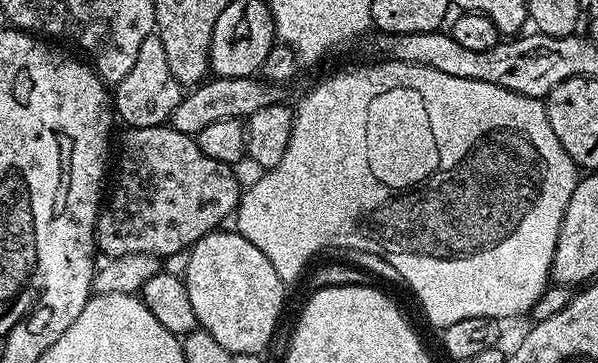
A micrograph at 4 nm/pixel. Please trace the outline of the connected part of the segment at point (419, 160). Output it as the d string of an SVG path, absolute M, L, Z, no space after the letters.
M384 58L384 59L381 59L381 61L382 61L382 62L381 62L381 64L368 64L368 65L366 65L366 66L365 66L365 68L348 68L348 69L346 69L346 70L345 70L345 72L340 72L340 73L338 73L338 74L337 74L337 76L328 76L328 77L326 77L326 78L325 78L325 80L324 80L324 81L322 81L322 82L321 82L321 84L316 84L316 85L314 85L314 86L313 86L313 88L312 88L312 89L310 89L310 90L309 90L309 92L308 92L308 93L306 93L306 94L305 94L305 96L304 96L304 101L302 101L302 102L301 102L301 104L300 104L300 105L298 105L298 106L297 106L297 105L295 105L295 108L294 108L294 115L293 115L293 118L292 118L292 133L291 133L291 134L290 134L290 146L288 146L288 147L287 147L287 148L286 148L286 154L285 154L285 155L284 155L284 157L283 157L283 158L282 158L282 162L278 162L278 166L274 166L274 167L273 167L273 168L269 168L269 169L267 169L267 171L265 171L265 172L264 172L264 173L263 173L263 174L260 174L260 177L258 177L258 178L257 178L257 180L256 180L256 181L254 181L254 182L253 182L253 184L252 184L252 185L250 185L250 186L249 186L249 188L248 188L248 185L247 185L247 187L245 187L245 188L244 188L244 189L243 189L243 191L241 191L241 194L240 194L240 203L239 203L239 204L237 204L237 205L236 205L236 210L235 210L235 214L236 214L236 216L237 216L237 224L236 224L236 226L235 226L235 231L237 231L237 232L240 232L240 233L241 233L241 234L242 234L242 238L246 238L246 239L247 239L247 240L249 240L249 241L250 241L250 242L254 242L254 243L255 243L255 244L256 244L256 245L257 245L257 246L258 246L258 250L262 250L262 254L266 254L266 258L270 258L270 266L274 266L274 270L278 270L278 278L279 278L279 279L280 279L280 280L283 280L283 281L284 281L284 283L285 283L285 285L288 285L288 286L292 286L292 283L294 283L294 282L295 282L295 280L296 280L296 279L298 279L298 278L299 278L299 276L300 276L300 275L302 275L302 274L303 274L303 272L304 272L304 267L306 267L306 266L307 266L307 264L308 264L308 263L310 263L310 262L311 262L311 260L312 260L312 255L314 255L314 254L315 254L315 252L324 252L324 251L326 251L326 250L327 250L327 248L353 248L353 250L354 250L354 251L356 251L356 252L369 252L369 254L370 254L370 255L372 255L372 256L381 256L381 258L382 258L382 259L384 259L384 260L385 260L385 262L386 262L386 263L388 263L388 264L389 264L389 266L390 266L390 267L392 267L392 268L393 268L393 270L394 270L394 271L396 271L396 272L397 272L397 274L398 274L398 275L400 275L400 276L401 276L401 278L402 278L402 279L404 279L404 280L405 280L405 282L406 282L406 283L408 283L408 284L409 284L409 286L410 286L410 287L412 287L412 292L413 292L413 294L414 294L414 295L416 295L416 296L417 296L417 298L418 298L418 299L420 299L420 304L421 304L421 306L422 306L422 307L424 307L424 312L425 312L425 314L426 314L426 315L428 315L428 320L429 320L429 322L430 322L430 323L432 323L432 324L433 324L433 326L434 326L434 327L436 327L436 330L442 330L442 329L444 329L444 328L445 328L445 327L446 327L446 326L450 326L450 325L451 325L451 324L453 324L453 323L454 323L454 322L462 322L462 318L494 318L494 319L495 319L495 320L498 320L498 321L501 321L501 322L504 322L504 321L507 321L507 320L506 320L506 318L507 318L507 316L520 316L520 315L522 315L522 314L523 314L523 312L524 312L524 315L525 315L525 314L528 314L528 313L531 313L531 311L532 311L532 307L533 307L533 306L535 306L535 304L536 304L536 303L538 303L538 301L540 301L540 299L541 299L541 298L542 298L542 294L543 294L543 293L544 293L544 292L545 292L545 291L546 291L546 290L547 290L547 289L548 289L548 287L549 287L549 286L550 286L550 277L551 277L551 275L552 275L552 259L553 259L553 258L554 258L554 250L555 250L555 249L556 249L556 243L557 243L557 242L558 242L558 234L559 234L559 233L560 233L560 227L561 227L561 226L562 226L562 218L563 218L563 217L564 217L564 215L565 215L565 214L566 214L566 206L570 206L570 194L574 194L574 190L575 190L575 189L576 189L576 181L577 181L577 179L578 179L578 169L577 169L577 167L576 167L576 164L575 164L575 163L574 163L574 162L573 162L573 161L572 161L572 159L571 159L571 158L570 158L570 154L566 154L566 150L562 150L562 142L558 142L558 137L556 137L556 136L555 136L555 134L554 134L554 129L553 129L553 128L552 128L552 127L551 127L551 126L550 126L550 118L549 118L549 117L548 117L548 115L547 115L547 114L546 114L546 110L545 110L545 109L544 109L544 106L545 106L545 101L544 101L544 100L543 100L543 99L540 99L540 98L537 98L537 97L534 97L534 96L524 96L524 95L523 95L523 94L522 94L522 93L521 93L521 92L511 92L511 91L510 91L510 90L506 90L506 89L505 89L505 88L503 88L503 87L502 87L502 86L494 86L494 85L493 85L493 84L491 84L491 83L490 83L490 82L478 82L478 81L477 81L477 80L471 80L471 79L470 79L470 78L454 78L454 74L442 74L442 70L434 70L434 69L433 69L433 68L431 68L431 67L430 67L430 66L418 66L418 65L417 65L417 64L407 64L407 63L406 63L406 62L402 62L402 61L401 61L401 60L390 60L390 59L387 59L387 58Z

